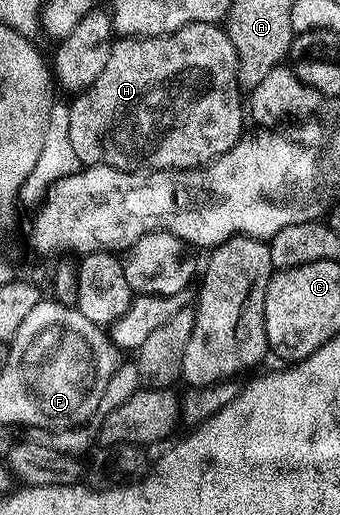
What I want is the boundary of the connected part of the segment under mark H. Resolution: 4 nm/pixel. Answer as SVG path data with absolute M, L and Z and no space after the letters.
M193 22L171 34L161 34L158 38L119 37L110 47L108 64L104 64L100 76L96 76L96 80L92 80L90 87L77 95L69 103L69 107L68 136L72 139L72 149L83 167L111 166L117 170L149 172L151 170L197 170L200 166L209 166L211 160L235 146L244 133L244 127L242 127L244 94L238 84L236 48L232 48L232 40L226 35L225 29L213 22Z

